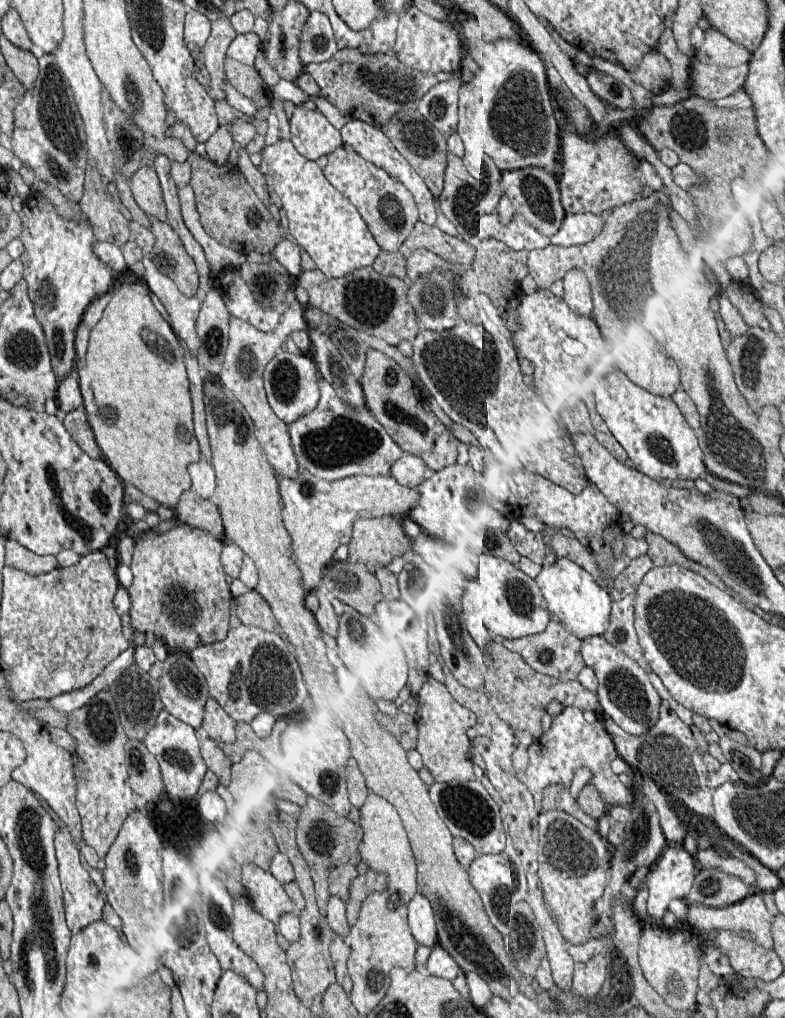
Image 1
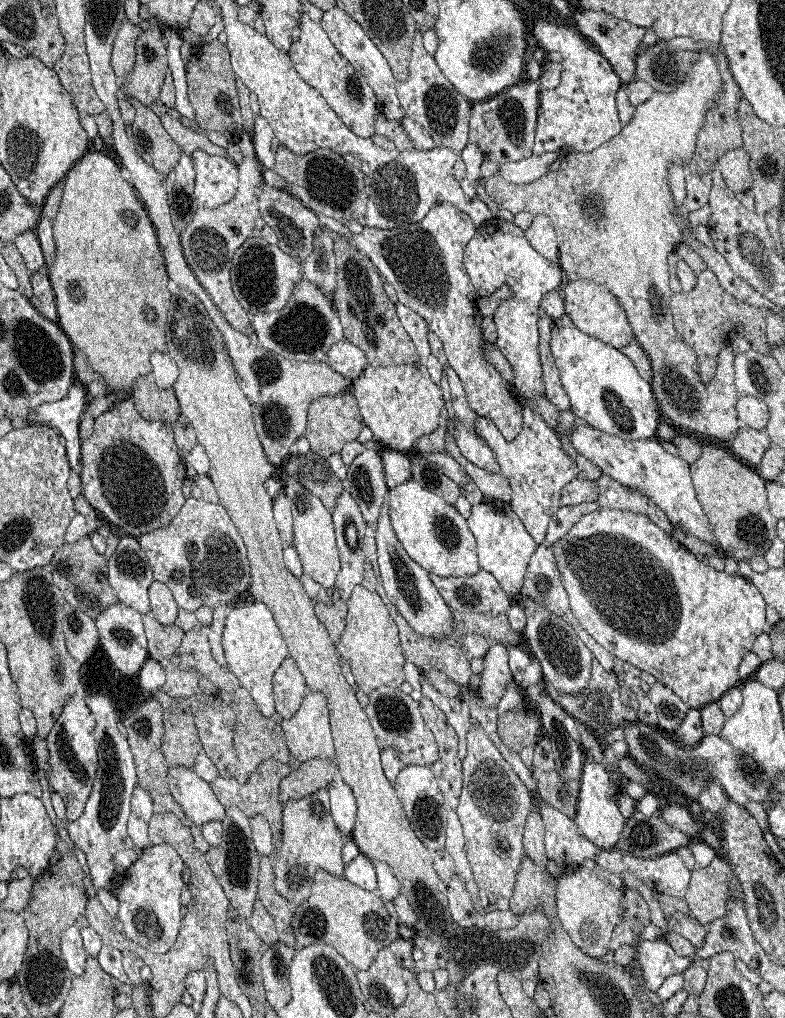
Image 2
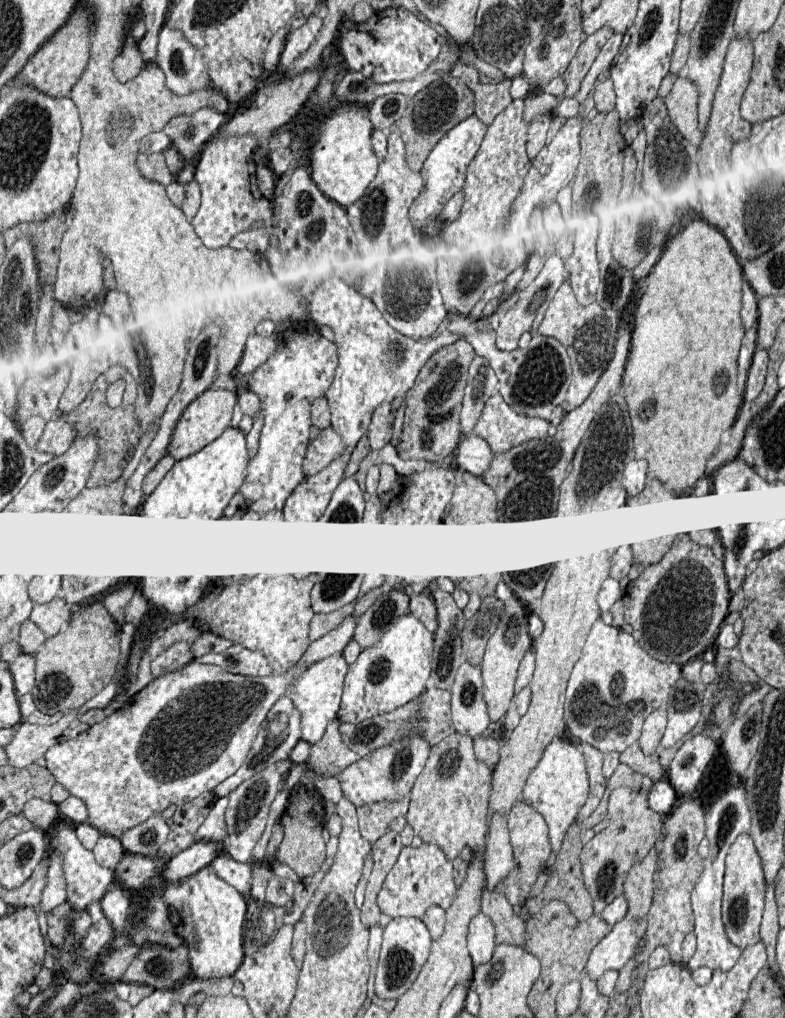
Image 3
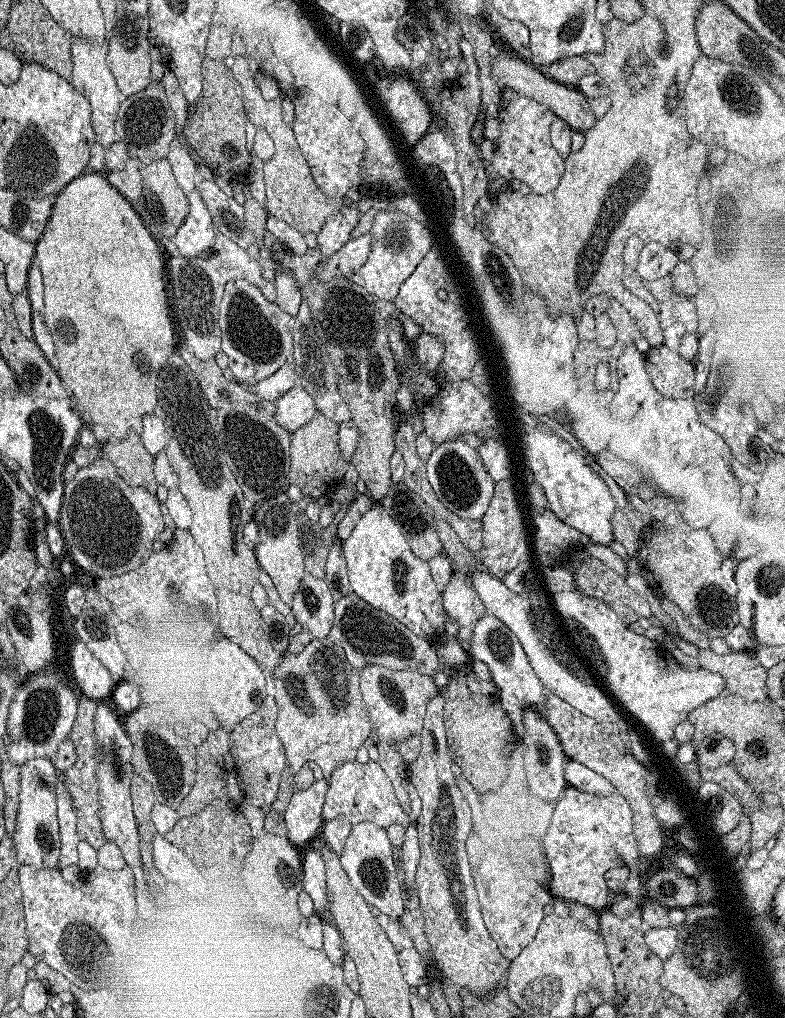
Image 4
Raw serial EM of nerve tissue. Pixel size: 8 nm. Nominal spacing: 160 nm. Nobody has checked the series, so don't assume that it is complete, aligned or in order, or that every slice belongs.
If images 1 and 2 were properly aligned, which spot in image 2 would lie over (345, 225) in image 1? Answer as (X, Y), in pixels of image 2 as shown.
(320, 112)

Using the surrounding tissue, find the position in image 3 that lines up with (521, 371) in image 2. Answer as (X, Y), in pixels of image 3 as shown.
(279, 472)

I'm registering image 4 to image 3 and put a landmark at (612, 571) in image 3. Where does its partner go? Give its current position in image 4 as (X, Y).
(177, 482)

